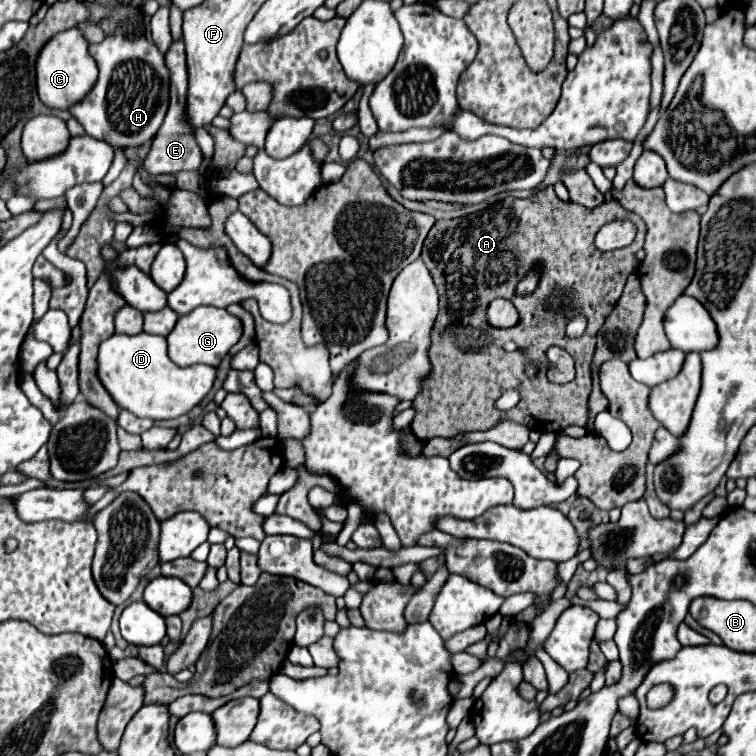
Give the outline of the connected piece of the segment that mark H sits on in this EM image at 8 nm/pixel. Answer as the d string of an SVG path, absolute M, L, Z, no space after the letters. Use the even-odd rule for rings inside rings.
M122 33L106 37L100 43L90 43L88 51L98 65L98 79L96 85L88 91L88 97L84 97L84 101L78 101L78 105L72 105L72 109L68 109L72 117L80 121L80 125L88 135L96 139L104 139L114 147L138 147L144 141L152 139L160 129L164 115L168 111L170 79L168 79L168 67L164 65L164 55L146 37L128 41Z

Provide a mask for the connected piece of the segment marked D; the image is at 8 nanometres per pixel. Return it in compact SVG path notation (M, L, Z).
M112 335L98 349L98 377L120 409L148 419L174 419L196 407L212 389L216 369L210 365L176 367L160 335Z

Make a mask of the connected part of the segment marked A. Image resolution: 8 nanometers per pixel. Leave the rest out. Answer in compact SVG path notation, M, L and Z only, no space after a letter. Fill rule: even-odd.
M546 187L528 199L506 197L478 213L470 213L458 219L436 221L436 225L430 229L424 241L422 255L420 255L420 259L430 269L432 279L438 287L440 313L436 317L436 325L432 327L432 345L430 345L432 375L428 375L422 381L422 389L412 401L412 409L416 411L416 415L410 423L410 429L412 433L416 433L416 437L420 437L422 441L430 441L434 437L450 439L468 431L486 431L502 419L518 421L530 429L534 427L540 433L544 431L558 433L560 429L568 425L586 427L590 419L590 409L588 409L588 395L592 389L590 363L592 363L592 355L596 347L596 333L604 325L604 319L612 313L616 301L620 299L626 277L636 271L638 259L634 257L634 253L642 249L644 235L646 235L644 221L632 213L632 221L638 227L638 233L632 245L606 251L606 253L598 251L594 247L594 235L598 233L602 225L614 221L616 217L618 219L630 217L630 213L622 209L616 201L608 201L594 209L586 209L572 201L568 203L560 201L554 189ZM532 265L544 265L540 285L528 297L520 297L516 295L516 285L524 275L528 275L528 269ZM496 297L510 299L516 305L520 313L520 323L514 329L494 329L486 323L486 307ZM576 313L584 313L588 317L588 329L580 339L568 339L564 333L564 327L566 327L566 321ZM506 341L514 341L520 349L526 349L526 353L520 353L520 349L514 353L506 353L502 349ZM550 345L558 345L572 355L572 359L576 361L576 381L558 385L546 379L544 361L546 361L546 349ZM528 363L538 363L538 371L534 379L526 375ZM508 389L518 389L522 395L522 401L510 411L498 411L494 407L494 401Z

